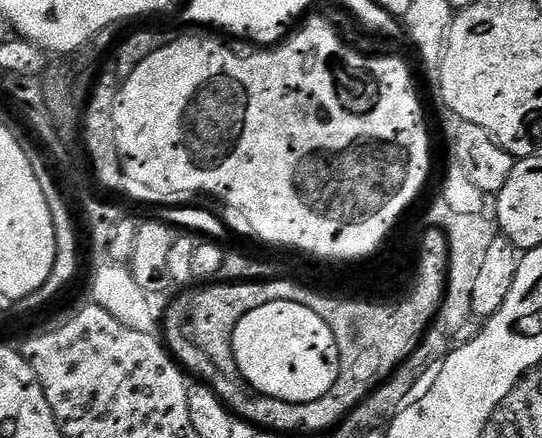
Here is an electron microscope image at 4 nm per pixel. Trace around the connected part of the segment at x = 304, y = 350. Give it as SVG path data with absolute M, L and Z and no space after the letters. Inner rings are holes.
M292 299L260 305L260 309L240 317L234 330L234 365L257 394L289 403L311 403L324 397L340 373L332 329L304 301Z

